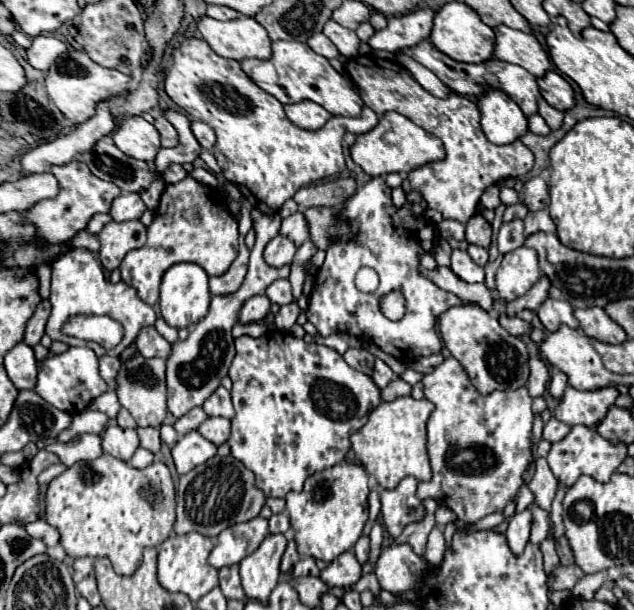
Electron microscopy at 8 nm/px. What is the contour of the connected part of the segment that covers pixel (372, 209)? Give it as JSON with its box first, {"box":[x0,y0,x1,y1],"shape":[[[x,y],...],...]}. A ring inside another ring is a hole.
{"box":[305,178,461,364],"shape":[[[371,178],[345,202],[339,214],[351,222],[355,242],[331,242],[327,248],[325,262],[315,272],[315,286],[305,312],[307,320],[315,324],[323,338],[343,332],[371,340],[405,364],[439,352],[443,344],[435,332],[435,322],[447,308],[461,304],[461,300],[435,286],[419,270],[419,256],[435,246],[435,224],[425,216],[413,216],[413,204],[409,202],[397,208],[391,200],[391,188],[383,178]],[[361,266],[369,266],[379,274],[379,288],[371,294],[363,294],[355,286],[355,270]],[[393,290],[405,294],[405,316],[395,322],[381,312],[381,298]]]}

